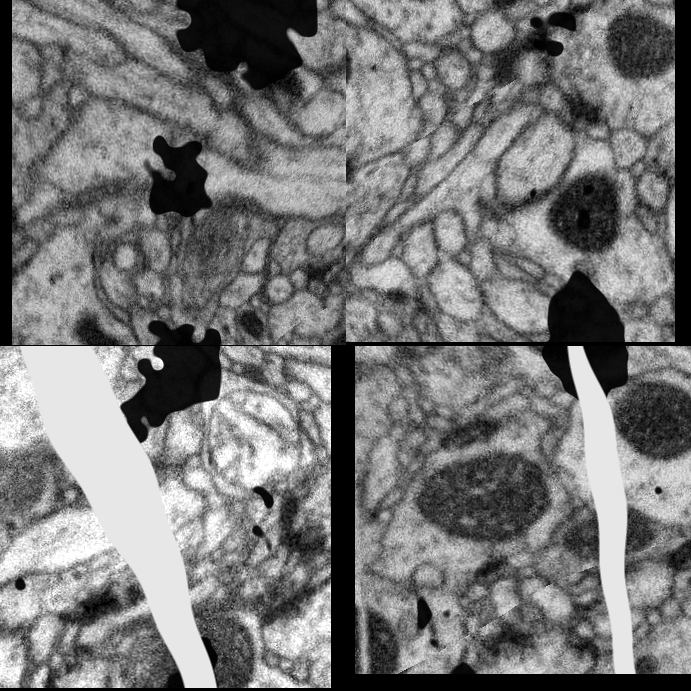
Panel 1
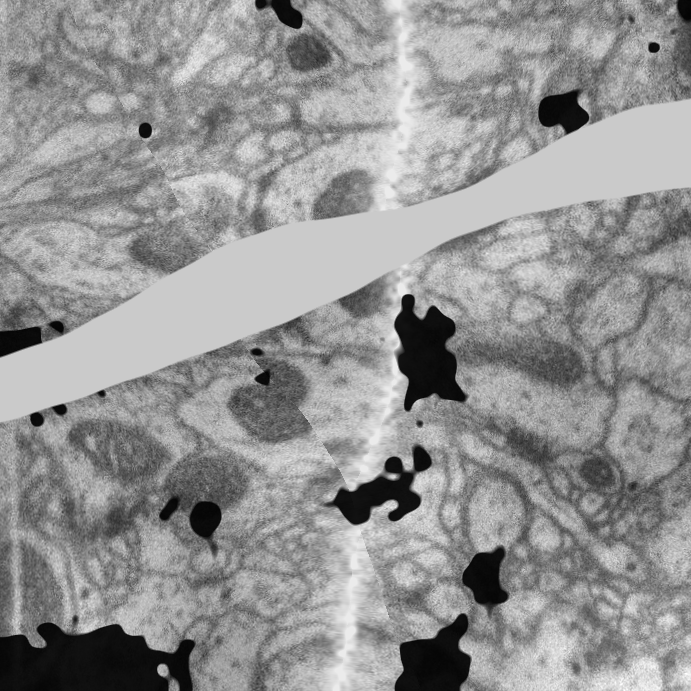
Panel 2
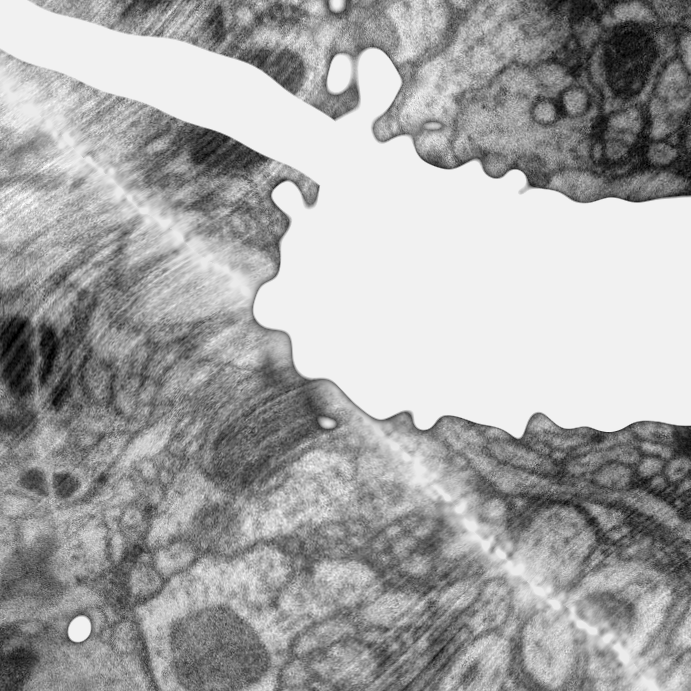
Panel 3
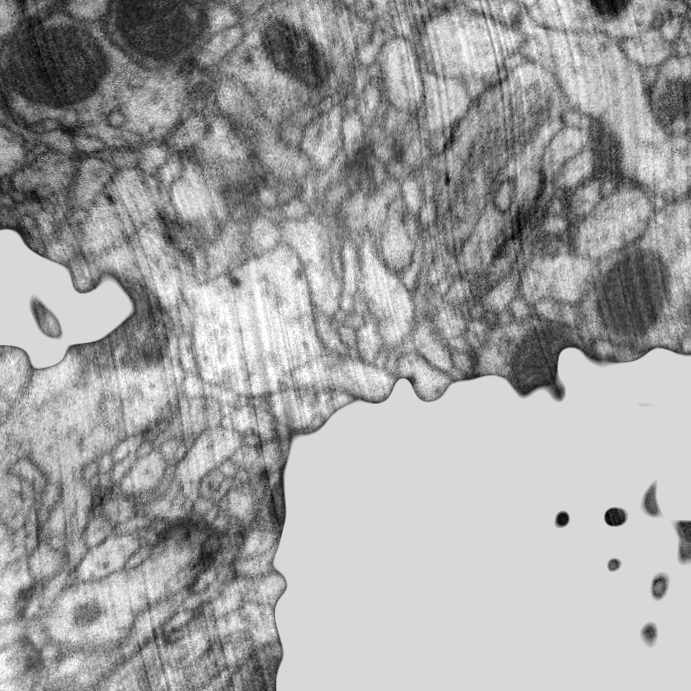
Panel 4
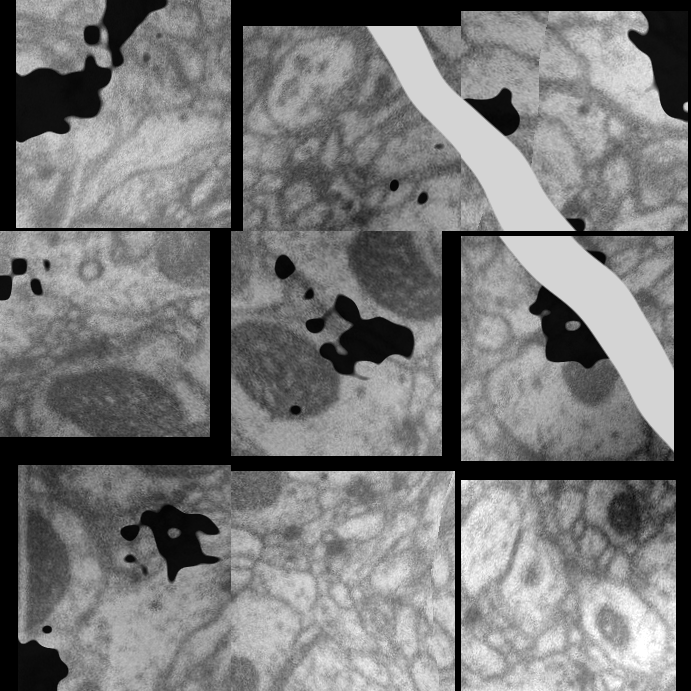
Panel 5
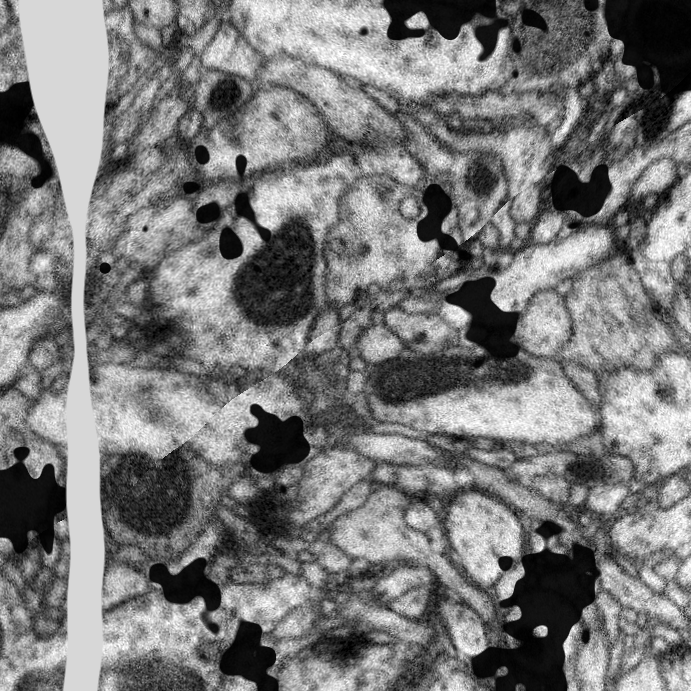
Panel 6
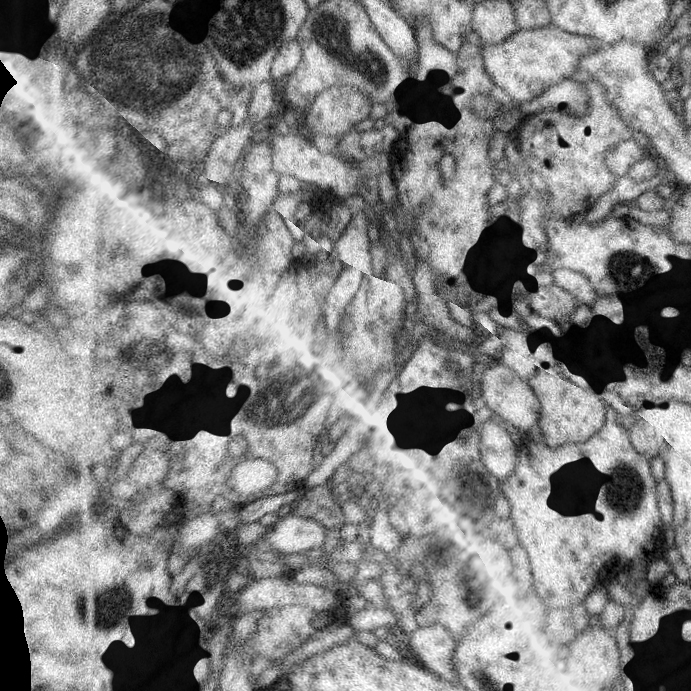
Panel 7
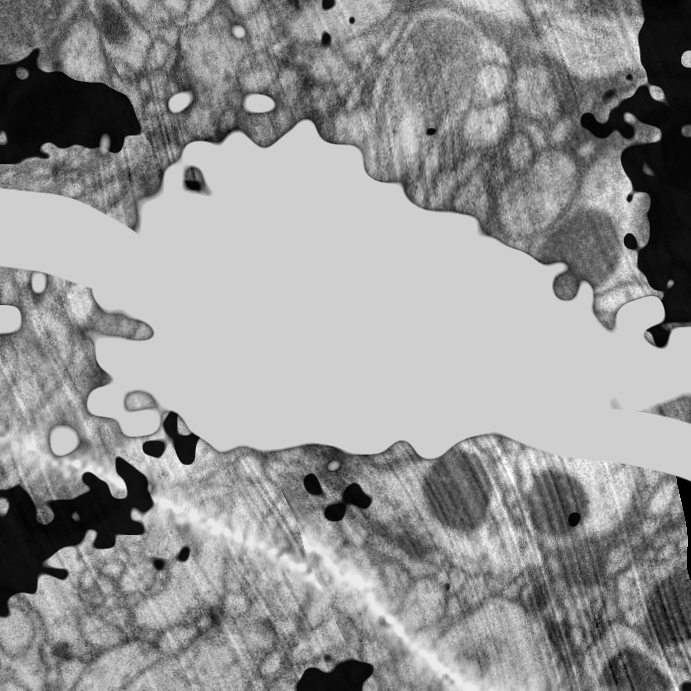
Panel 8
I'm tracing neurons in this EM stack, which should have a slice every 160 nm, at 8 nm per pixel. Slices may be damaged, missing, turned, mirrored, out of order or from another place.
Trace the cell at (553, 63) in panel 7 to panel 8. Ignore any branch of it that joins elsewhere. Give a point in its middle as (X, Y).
(345, 7)

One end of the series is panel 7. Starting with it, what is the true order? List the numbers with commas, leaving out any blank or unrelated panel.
7, 4, 8, 1, 5, 2, 6, 3

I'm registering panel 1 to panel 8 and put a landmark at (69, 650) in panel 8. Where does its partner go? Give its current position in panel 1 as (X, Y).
(501, 645)

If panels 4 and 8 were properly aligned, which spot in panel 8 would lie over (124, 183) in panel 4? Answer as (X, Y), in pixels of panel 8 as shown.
(48, 318)

